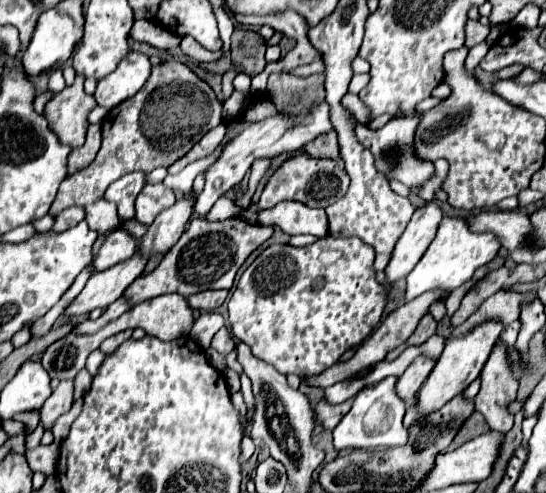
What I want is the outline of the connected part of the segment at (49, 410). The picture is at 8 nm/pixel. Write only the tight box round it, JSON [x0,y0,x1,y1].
[40,380,74,428]

